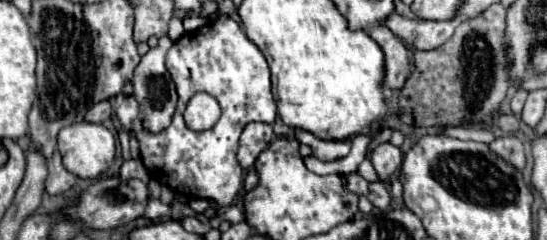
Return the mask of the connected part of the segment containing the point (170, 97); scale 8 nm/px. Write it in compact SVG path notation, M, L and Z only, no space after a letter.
M167 35L161 37L161 39L159 39L159 45L157 45L155 49L149 49L149 53L145 53L145 55L141 57L141 63L137 65L135 75L133 75L133 89L135 89L133 95L135 95L135 99L141 103L143 113L145 113L143 125L145 125L149 131L153 131L153 133L165 129L165 127L171 123L171 115L173 115L175 103L177 103L175 85L171 83L169 73L167 73L165 63L163 63L163 61L165 61L165 55L167 55L167 51L169 51L171 45L173 45L173 41L171 41Z

